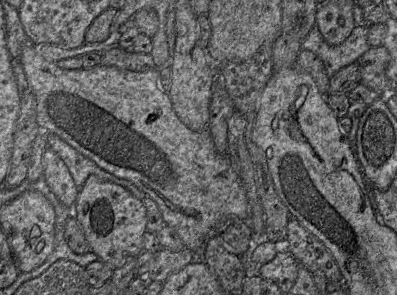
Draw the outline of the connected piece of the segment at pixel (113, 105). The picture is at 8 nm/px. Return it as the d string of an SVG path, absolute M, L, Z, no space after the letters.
M34 44L26 45L22 51L20 62L23 66L26 78L36 99L37 123L41 131L54 133L69 145L75 148L84 156L93 160L100 168L113 174L114 176L130 181L147 196L149 196L159 207L162 218L166 225L173 228L186 248L190 249L195 257L203 257L207 242L213 237L219 225L226 219L238 217L247 220L249 217L249 205L246 193L240 184L240 180L232 167L230 158L227 155L219 154L214 146L214 142L208 129L203 131L193 131L189 129L178 118L172 107L171 99L165 91L160 88L159 70L157 68L146 72L135 72L123 70L114 66L97 65L90 69L62 69L55 62L46 60L35 48Z

